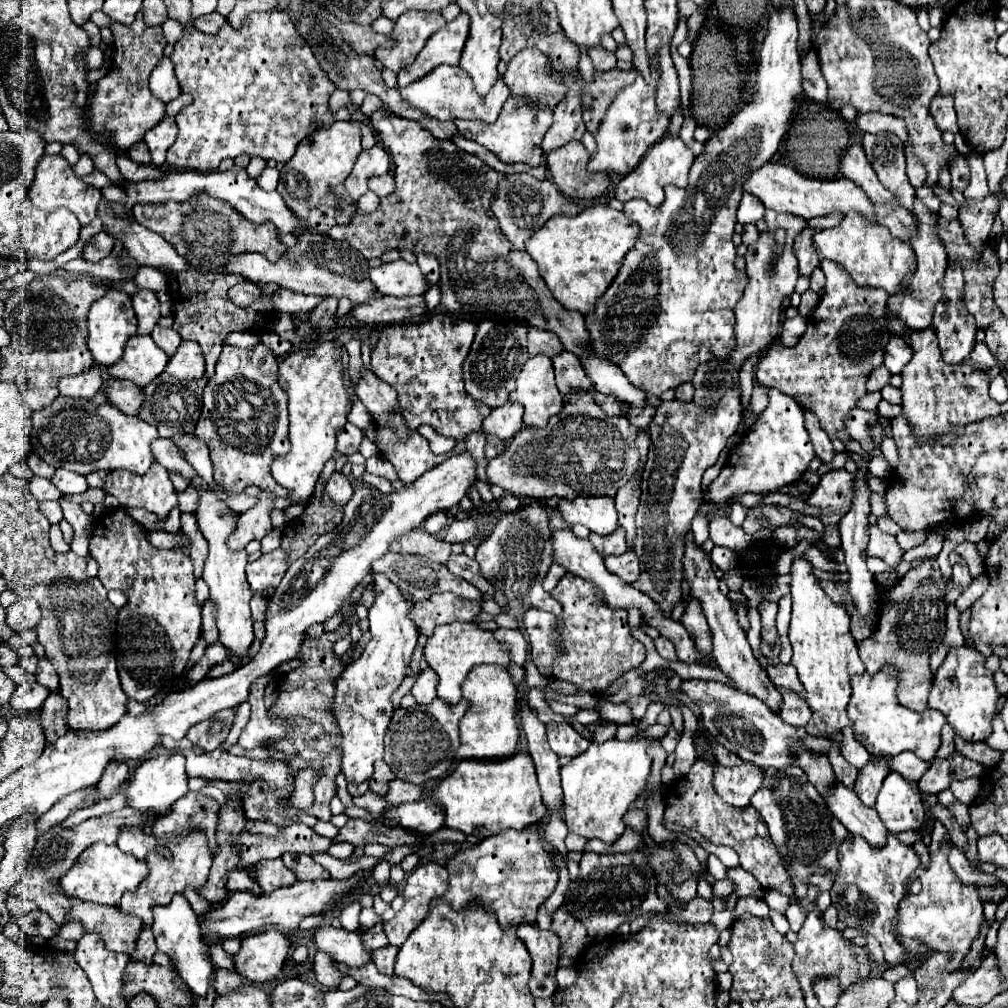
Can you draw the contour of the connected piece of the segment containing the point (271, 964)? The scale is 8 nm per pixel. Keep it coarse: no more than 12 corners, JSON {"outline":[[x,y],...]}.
{"outline":[[263,930],[241,940],[237,972],[255,984],[273,980],[289,938]]}

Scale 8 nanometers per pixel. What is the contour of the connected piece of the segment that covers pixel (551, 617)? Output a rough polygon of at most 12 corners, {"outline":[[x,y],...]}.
{"outline":[[565,574],[523,632],[543,676],[603,694],[645,660],[627,612]]}

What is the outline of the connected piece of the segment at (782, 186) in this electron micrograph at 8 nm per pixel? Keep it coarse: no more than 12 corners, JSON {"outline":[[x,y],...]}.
{"outline":[[767,162],[743,192],[771,210],[811,220],[855,208],[875,222],[851,180],[817,180]]}

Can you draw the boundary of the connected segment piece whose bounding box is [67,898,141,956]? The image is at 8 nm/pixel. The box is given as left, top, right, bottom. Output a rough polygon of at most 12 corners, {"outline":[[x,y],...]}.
{"outline":[[71,900],[67,920],[99,932],[111,952],[131,956],[141,920],[117,906]]}

